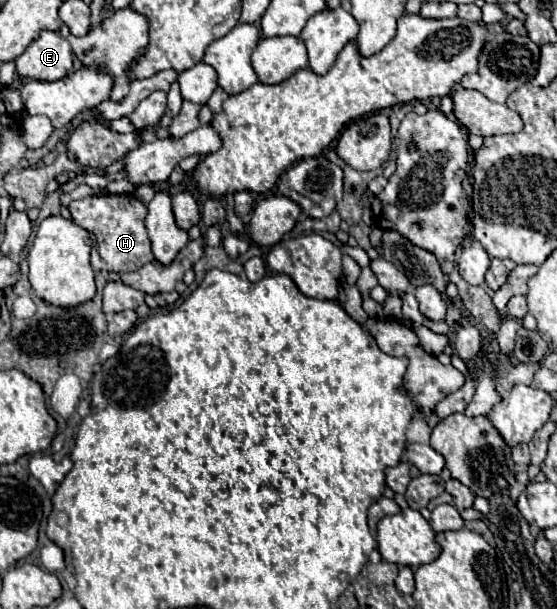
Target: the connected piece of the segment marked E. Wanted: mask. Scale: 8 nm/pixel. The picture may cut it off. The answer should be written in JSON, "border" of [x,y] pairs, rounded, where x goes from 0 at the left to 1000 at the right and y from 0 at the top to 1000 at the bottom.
{"border":[[[75,51],[29,97],[29,120],[43,130],[104,133],[129,120],[126,71],[101,51]]]}

